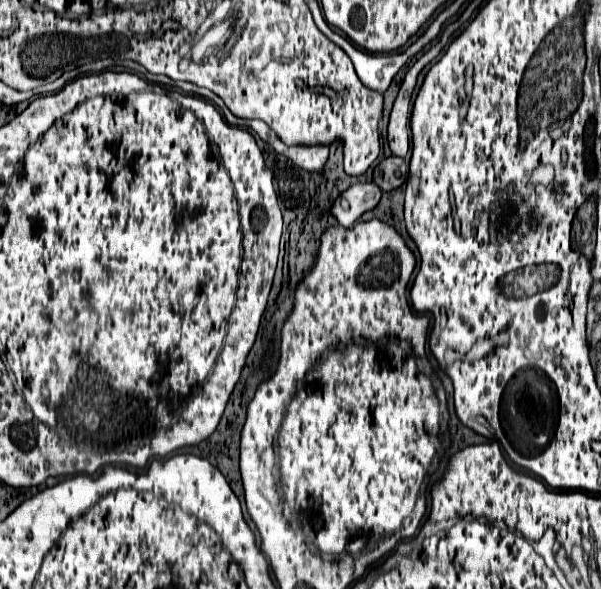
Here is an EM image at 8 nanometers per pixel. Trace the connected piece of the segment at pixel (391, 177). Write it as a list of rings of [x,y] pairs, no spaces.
[[[403,157],[383,159],[373,171],[373,181],[383,191],[393,191],[393,189],[401,187],[407,181],[407,163],[405,163],[405,159]]]

